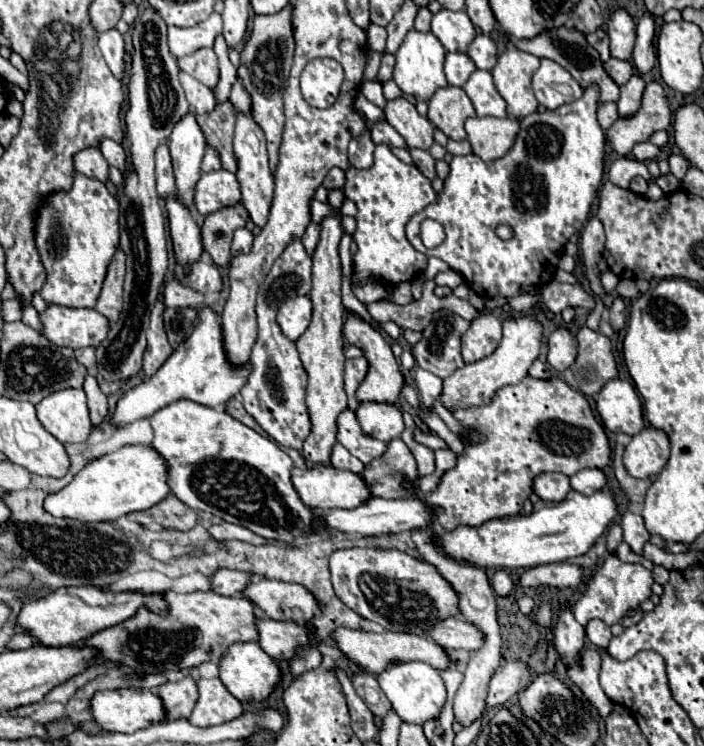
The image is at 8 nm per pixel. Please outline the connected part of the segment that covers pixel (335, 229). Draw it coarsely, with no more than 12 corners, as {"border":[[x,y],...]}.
{"border":[[343,191],[313,253],[313,321],[297,339],[313,431],[303,455],[329,463],[343,391]]}

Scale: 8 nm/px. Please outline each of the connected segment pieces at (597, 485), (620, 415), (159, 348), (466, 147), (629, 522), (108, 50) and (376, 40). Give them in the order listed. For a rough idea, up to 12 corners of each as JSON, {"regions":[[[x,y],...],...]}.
{"regions":[[[583,469],[571,477],[571,489],[591,495],[605,487],[601,469]],[[611,379],[595,409],[611,433],[637,435],[645,427],[633,385]],[[157,301],[147,329],[143,371],[151,377],[173,353]],[[449,141],[451,155],[467,155],[471,145],[467,141]],[[639,513],[621,517],[625,541],[633,553],[643,555],[649,531]],[[117,27],[99,33],[109,69],[123,79],[125,49]],[[381,25],[367,29],[369,49],[383,53],[387,31]]]}

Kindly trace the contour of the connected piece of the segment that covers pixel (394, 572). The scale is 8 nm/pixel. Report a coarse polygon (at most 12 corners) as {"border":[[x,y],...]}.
{"border":[[401,551],[331,555],[337,597],[387,631],[425,637],[459,595]]}

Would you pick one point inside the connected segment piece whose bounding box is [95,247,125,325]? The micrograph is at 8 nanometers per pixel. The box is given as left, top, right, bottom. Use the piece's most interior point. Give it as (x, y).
(110, 301)

